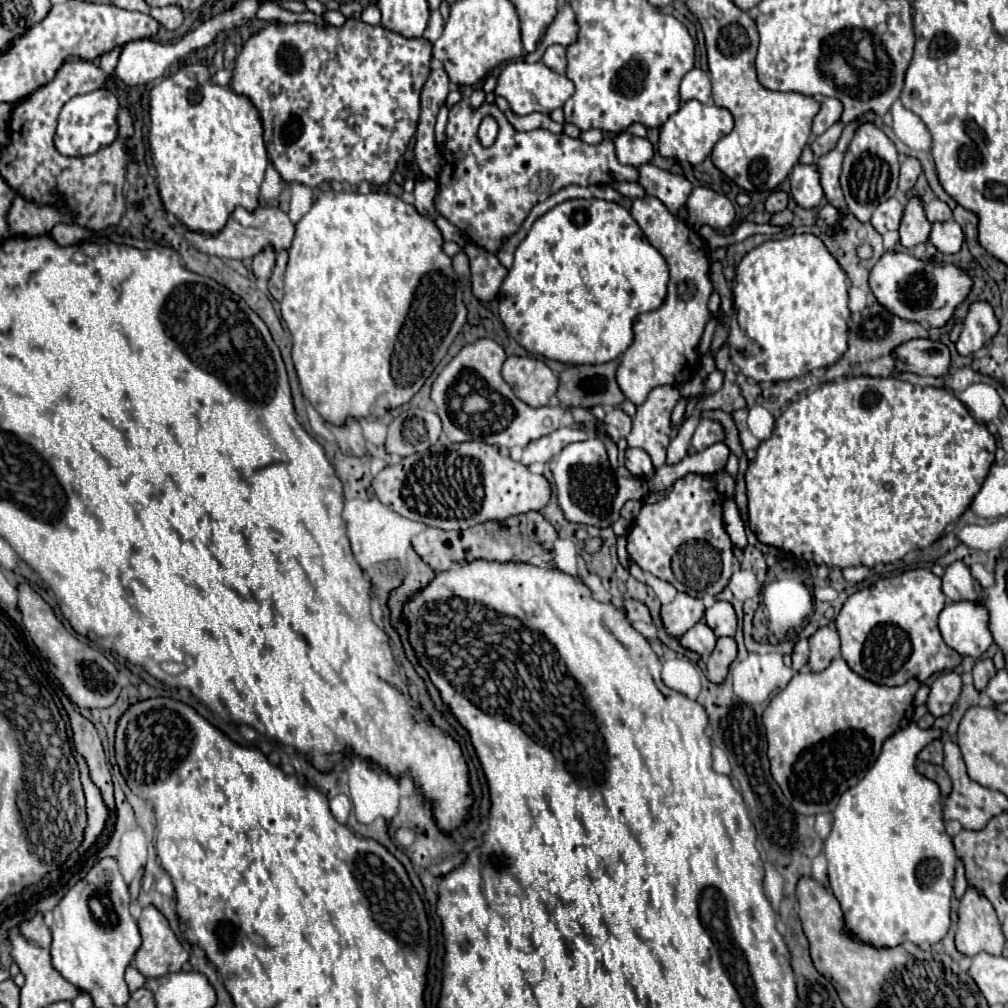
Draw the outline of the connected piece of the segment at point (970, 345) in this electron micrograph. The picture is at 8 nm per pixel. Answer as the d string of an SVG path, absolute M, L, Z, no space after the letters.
M974 303L970 305L968 317L962 325L960 339L956 341L956 349L964 357L976 355L980 349L984 349L992 337L998 333L1000 325L998 319L988 303Z

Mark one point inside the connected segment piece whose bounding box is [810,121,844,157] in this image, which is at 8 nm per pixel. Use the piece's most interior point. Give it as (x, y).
(821, 145)

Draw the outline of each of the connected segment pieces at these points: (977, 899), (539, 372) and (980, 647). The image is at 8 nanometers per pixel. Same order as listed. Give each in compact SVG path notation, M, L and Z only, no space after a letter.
M968 887L958 909L956 949L962 955L974 957L982 951L1000 955L1004 949L1004 935L992 903L976 889Z
M508 357L502 367L504 381L516 391L516 397L530 407L544 407L556 395L558 379L540 359Z
M950 603L940 613L938 627L946 645L962 657L978 659L992 645L988 613L982 605Z

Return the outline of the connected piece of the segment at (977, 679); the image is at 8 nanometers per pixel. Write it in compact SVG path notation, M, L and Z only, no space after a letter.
M984 659L984 661L978 661L974 665L972 675L974 675L974 687L976 687L976 691L984 691L986 685L988 685L988 681L996 675L996 669L994 669L994 665L992 665L990 659Z

